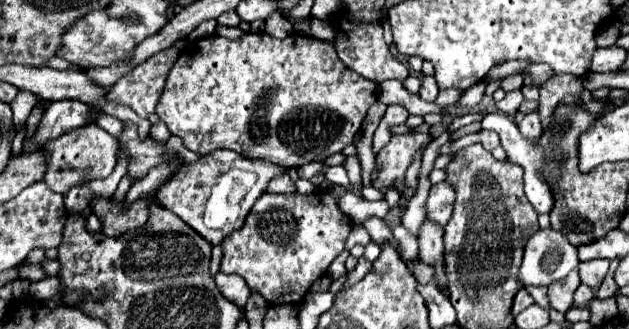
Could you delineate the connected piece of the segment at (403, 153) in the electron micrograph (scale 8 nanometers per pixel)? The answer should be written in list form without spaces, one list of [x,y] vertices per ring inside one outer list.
[[[392,135],[390,143],[376,155],[376,171],[372,173],[374,187],[386,191],[388,185],[402,189],[404,173],[412,161],[414,151],[428,143],[430,135]]]

